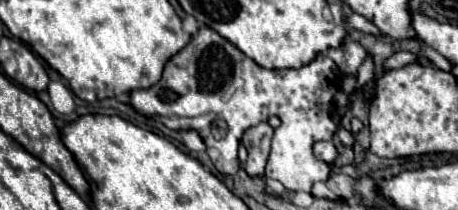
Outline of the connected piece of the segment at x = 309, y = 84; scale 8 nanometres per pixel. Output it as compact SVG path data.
M200 28L198 34L190 40L190 44L168 60L158 84L154 84L148 90L134 90L130 94L130 106L140 114L162 118L162 122L168 128L196 130L206 144L206 152L212 164L222 174L238 172L238 144L242 140L242 134L250 126L266 122L270 116L278 116L282 124L274 132L272 152L266 166L266 178L280 180L288 190L310 192L314 182L318 180L326 182L330 176L330 166L314 156L312 144L318 140L332 140L336 132L336 124L332 122L332 112L334 112L334 94L336 94L338 80L340 74L336 70L336 64L326 54L318 54L312 62L308 62L302 68L268 70L258 66L242 50L238 50L234 44L230 44L224 36L220 36L212 28Z

